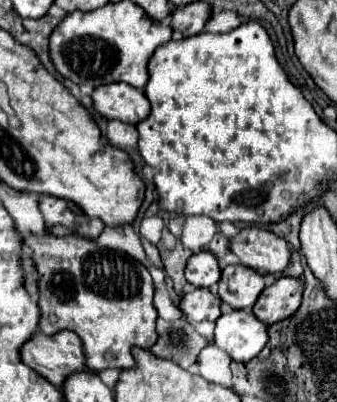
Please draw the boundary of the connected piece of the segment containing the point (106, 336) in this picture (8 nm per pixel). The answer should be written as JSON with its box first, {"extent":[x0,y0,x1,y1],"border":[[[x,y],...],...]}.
{"extent":[24,235,158,371],"border":[[[42,235],[42,237],[26,237],[24,245],[32,249],[32,259],[36,261],[40,273],[40,331],[46,335],[54,335],[58,331],[74,331],[84,343],[86,365],[92,371],[102,371],[108,367],[116,369],[132,369],[136,365],[132,357],[132,347],[150,349],[158,335],[156,335],[156,309],[152,305],[154,287],[152,277],[144,265],[134,261],[128,253],[114,251],[100,247],[96,241],[84,239],[80,235]]]}

